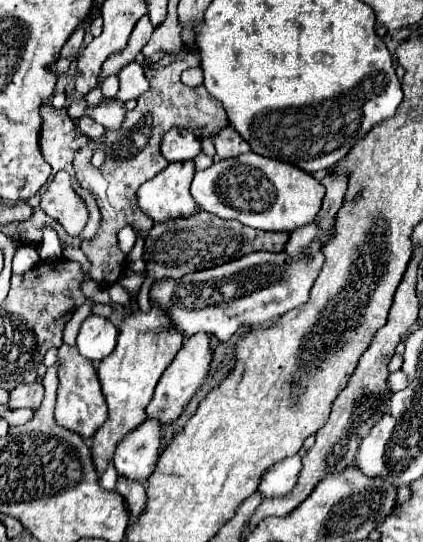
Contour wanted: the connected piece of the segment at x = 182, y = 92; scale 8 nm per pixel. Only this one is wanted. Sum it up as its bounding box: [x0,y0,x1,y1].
[73,49,229,287]

